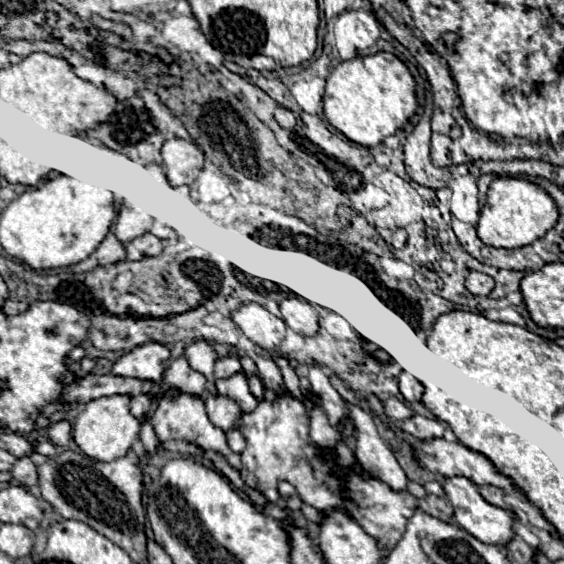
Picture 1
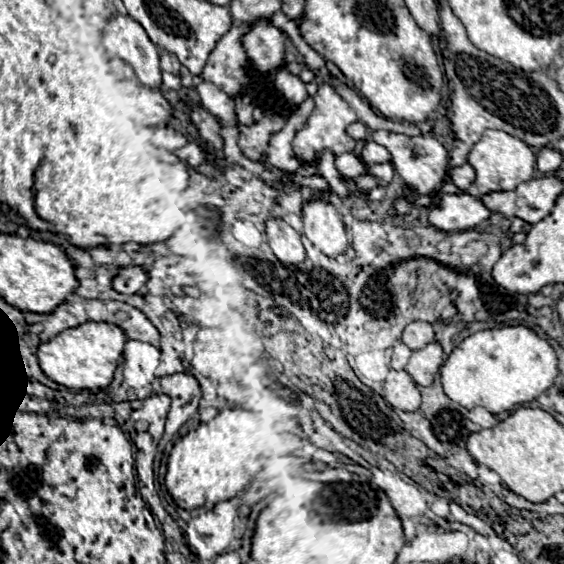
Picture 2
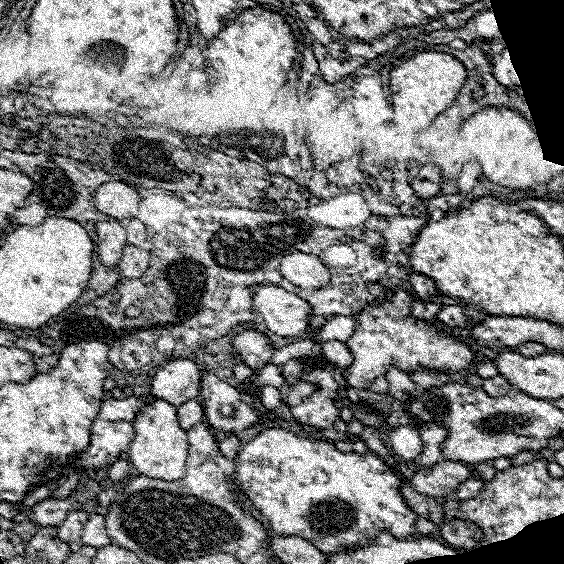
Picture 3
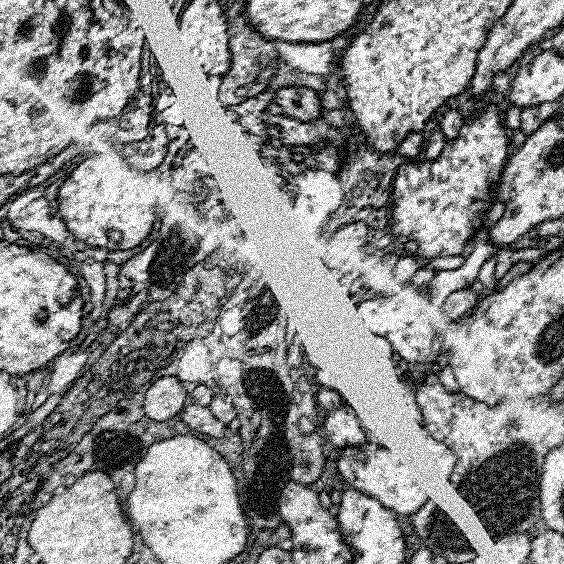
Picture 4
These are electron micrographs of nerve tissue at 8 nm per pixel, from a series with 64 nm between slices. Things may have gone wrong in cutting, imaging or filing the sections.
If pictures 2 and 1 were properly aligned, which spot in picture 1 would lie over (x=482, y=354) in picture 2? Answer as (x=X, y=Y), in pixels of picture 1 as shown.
(x=72, y=239)

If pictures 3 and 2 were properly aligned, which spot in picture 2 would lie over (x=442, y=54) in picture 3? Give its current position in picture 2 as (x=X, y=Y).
(x=52, y=378)

